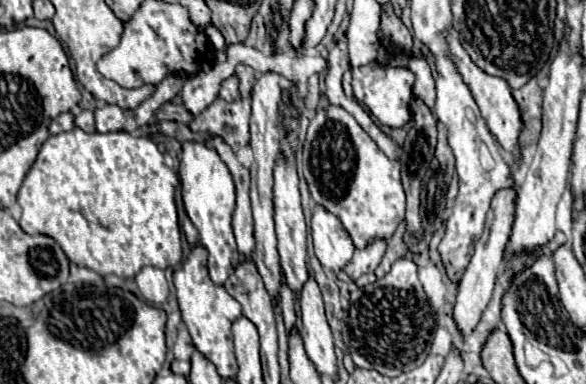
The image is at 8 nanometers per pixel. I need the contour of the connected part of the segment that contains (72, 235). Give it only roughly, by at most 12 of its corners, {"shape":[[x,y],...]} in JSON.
{"shape":[[51,135],[19,225],[73,267],[175,267],[179,178],[149,137]]}

